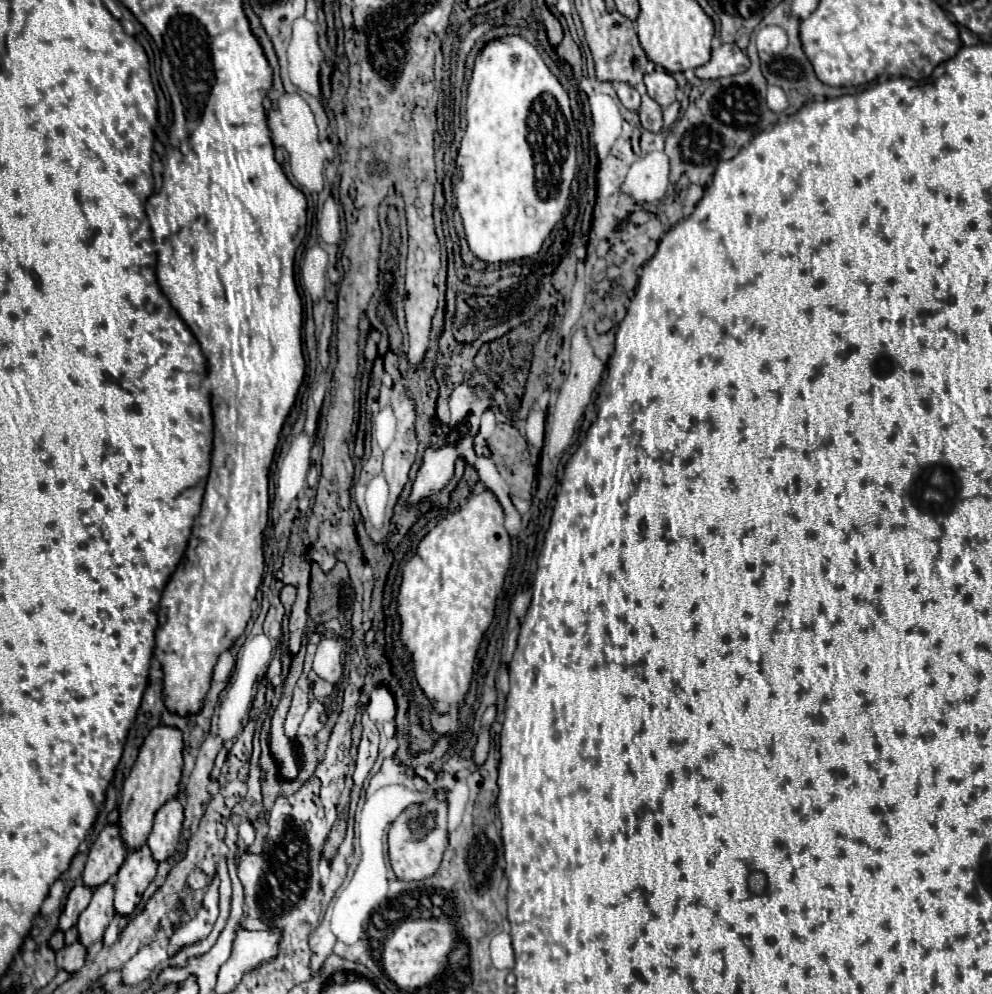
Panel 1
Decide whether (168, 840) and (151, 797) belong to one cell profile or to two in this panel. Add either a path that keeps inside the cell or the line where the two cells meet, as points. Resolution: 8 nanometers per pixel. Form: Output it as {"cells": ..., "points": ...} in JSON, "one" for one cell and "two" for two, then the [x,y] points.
{"cells":"two","points":[[147,845],[158,810],[172,800],[172,798],[177,797]]}

